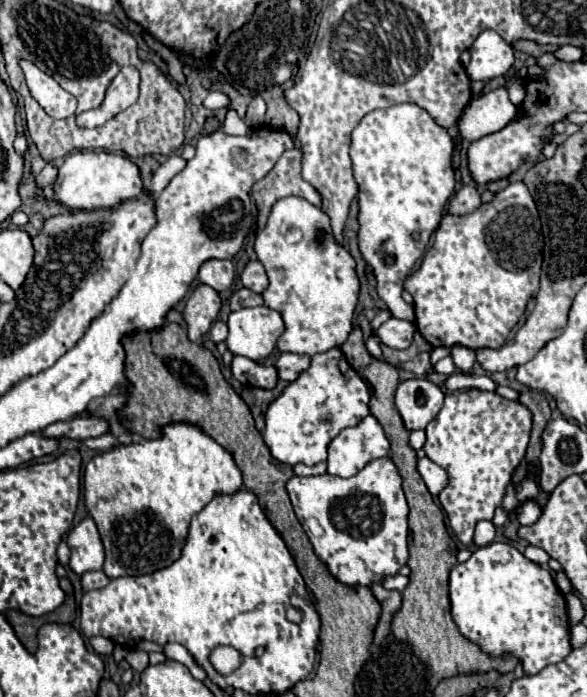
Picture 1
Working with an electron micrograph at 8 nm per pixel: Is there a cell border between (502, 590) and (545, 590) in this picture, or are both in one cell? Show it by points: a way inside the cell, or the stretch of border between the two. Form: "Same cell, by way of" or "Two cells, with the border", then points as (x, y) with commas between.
Same cell, by way of (524, 596)

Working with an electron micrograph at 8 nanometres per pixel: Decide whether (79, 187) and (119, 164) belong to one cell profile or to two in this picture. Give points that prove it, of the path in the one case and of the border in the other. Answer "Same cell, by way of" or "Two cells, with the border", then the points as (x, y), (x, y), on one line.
Same cell, by way of (98, 188)

